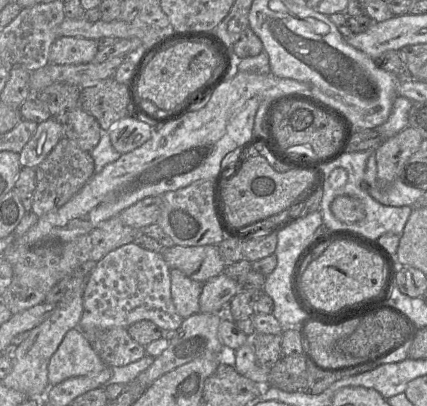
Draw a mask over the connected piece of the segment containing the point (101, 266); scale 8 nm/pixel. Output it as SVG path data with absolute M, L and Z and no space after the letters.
M134 242L110 251L92 269L83 293L83 313L78 328L83 330L122 327L149 320L166 331L176 331L183 318L177 313L171 296L170 268L163 256L139 247Z

